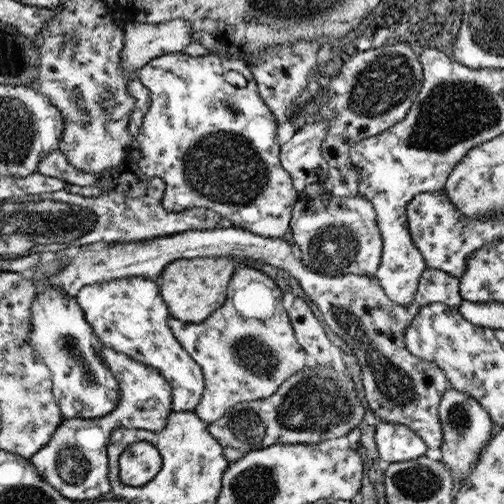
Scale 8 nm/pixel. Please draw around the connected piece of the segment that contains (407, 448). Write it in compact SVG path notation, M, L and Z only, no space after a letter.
M379 421L375 441L379 457L389 463L414 460L426 452L422 438L409 426L397 422Z

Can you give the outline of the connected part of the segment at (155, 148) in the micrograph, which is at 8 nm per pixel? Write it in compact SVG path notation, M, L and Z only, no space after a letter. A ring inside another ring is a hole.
M183 52L163 54L162 56L153 58L137 72L137 78L140 84L144 84L150 90L150 107L144 114L143 123L138 130L135 143L128 149L128 158L133 160L141 169L143 174L150 177L161 178L165 182L165 191L162 197L161 204L166 210L184 210L186 208L202 207L217 212L221 217L227 218L233 222L236 227L249 230L258 236L264 238L289 238L289 224L293 217L293 206L298 202L298 197L301 192L298 192L293 187L293 182L290 173L281 165L279 159L280 145L276 132L278 124L272 111L266 106L264 100L260 96L257 82L253 77L252 71L248 64L236 58L235 56L216 56L202 55L192 57ZM236 71L240 72L247 80L247 85L244 87L233 86L224 78L224 72Z

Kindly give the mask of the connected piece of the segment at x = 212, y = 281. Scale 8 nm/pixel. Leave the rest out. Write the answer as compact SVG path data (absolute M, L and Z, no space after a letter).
M204 257L180 259L166 266L159 286L160 295L168 305L171 316L181 320L182 323L199 324L206 320L225 304L228 285L234 277L238 264L240 260L237 258Z

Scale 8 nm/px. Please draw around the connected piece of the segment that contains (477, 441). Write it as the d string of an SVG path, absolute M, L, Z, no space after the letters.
M451 387L442 396L438 416L443 434L443 443L440 447L442 457L439 460L450 469L453 476L464 479L479 461L482 451L496 431L491 416L472 396Z

